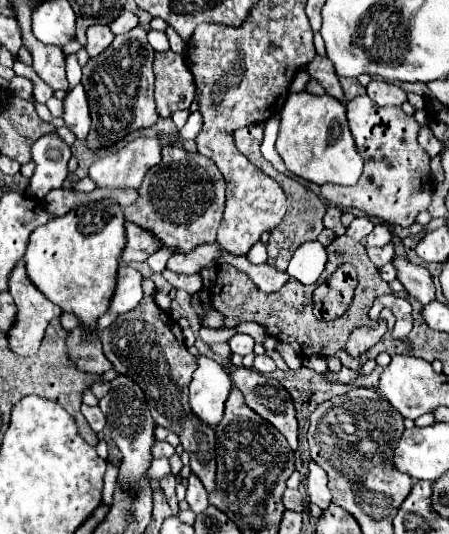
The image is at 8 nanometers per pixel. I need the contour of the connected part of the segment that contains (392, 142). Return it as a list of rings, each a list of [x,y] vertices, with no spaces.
[[[368,95],[352,99],[348,105],[348,125],[356,141],[356,151],[364,159],[364,171],[354,187],[326,183],[320,187],[330,205],[342,209],[358,209],[370,217],[410,227],[416,215],[430,205],[432,179],[430,155],[418,145],[418,121],[400,107],[378,107]]]

